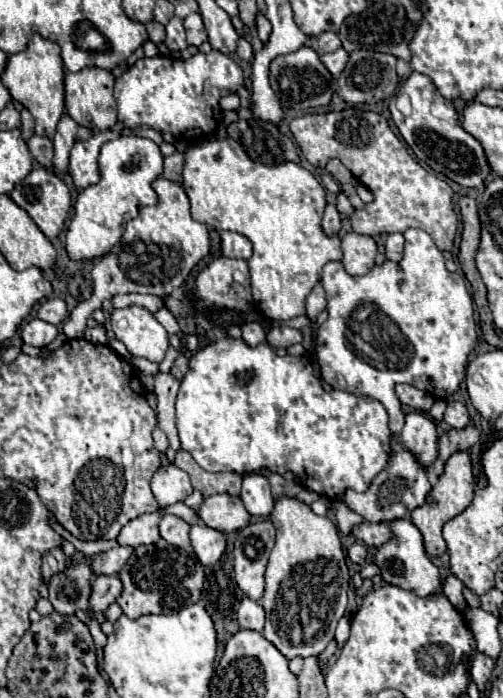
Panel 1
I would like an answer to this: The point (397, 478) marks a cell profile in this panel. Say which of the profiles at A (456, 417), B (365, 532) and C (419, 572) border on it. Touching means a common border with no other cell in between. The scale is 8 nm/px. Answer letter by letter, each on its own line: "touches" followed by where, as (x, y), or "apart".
A: apart
B: touches (374, 522)
C: touches (395, 518)

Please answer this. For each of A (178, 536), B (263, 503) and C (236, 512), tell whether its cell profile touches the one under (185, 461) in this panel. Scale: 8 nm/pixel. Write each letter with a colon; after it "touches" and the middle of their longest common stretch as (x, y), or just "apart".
A: apart
B: touches (240, 485)
C: touches (222, 493)

